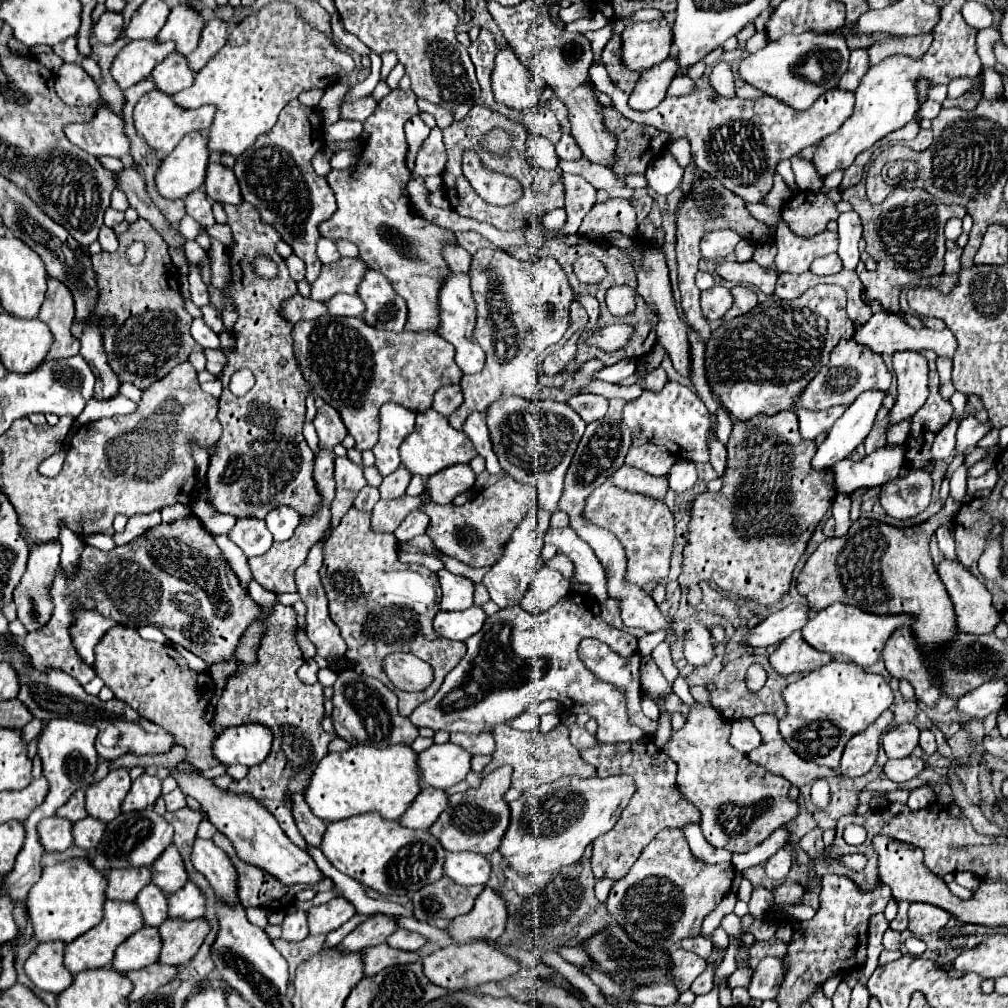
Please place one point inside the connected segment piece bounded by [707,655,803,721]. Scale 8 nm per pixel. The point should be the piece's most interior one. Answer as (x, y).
(730, 695)

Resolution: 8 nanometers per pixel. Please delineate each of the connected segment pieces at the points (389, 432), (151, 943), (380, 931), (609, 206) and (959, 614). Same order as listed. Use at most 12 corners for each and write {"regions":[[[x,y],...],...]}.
{"regions":[[[389,401],[379,411],[375,467],[389,475],[401,463],[399,445],[415,413]],[[143,927],[115,951],[113,969],[143,969],[159,959],[157,927]],[[375,913],[357,925],[339,951],[381,945],[399,929],[397,919]],[[627,199],[597,202],[579,235],[605,239],[613,231],[637,235],[635,209]],[[959,561],[937,573],[953,603],[957,629],[993,633],[1001,615],[985,585]]]}

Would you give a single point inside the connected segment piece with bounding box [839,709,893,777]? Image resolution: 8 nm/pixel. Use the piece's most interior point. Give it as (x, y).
(860, 753)

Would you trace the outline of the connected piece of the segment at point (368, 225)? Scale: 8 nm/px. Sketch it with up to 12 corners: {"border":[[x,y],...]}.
{"border":[[393,89],[363,123],[359,163],[331,171],[327,239],[349,239],[437,329],[441,257],[455,235],[413,215],[403,125]]}

